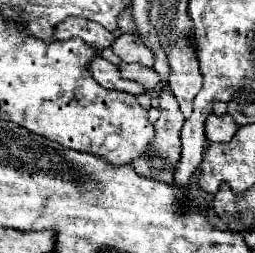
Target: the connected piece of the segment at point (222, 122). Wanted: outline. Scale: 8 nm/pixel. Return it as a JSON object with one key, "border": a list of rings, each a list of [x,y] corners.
{"border":[[[210,115],[206,121],[206,137],[208,141],[230,141],[238,131],[238,123],[228,115]]]}

